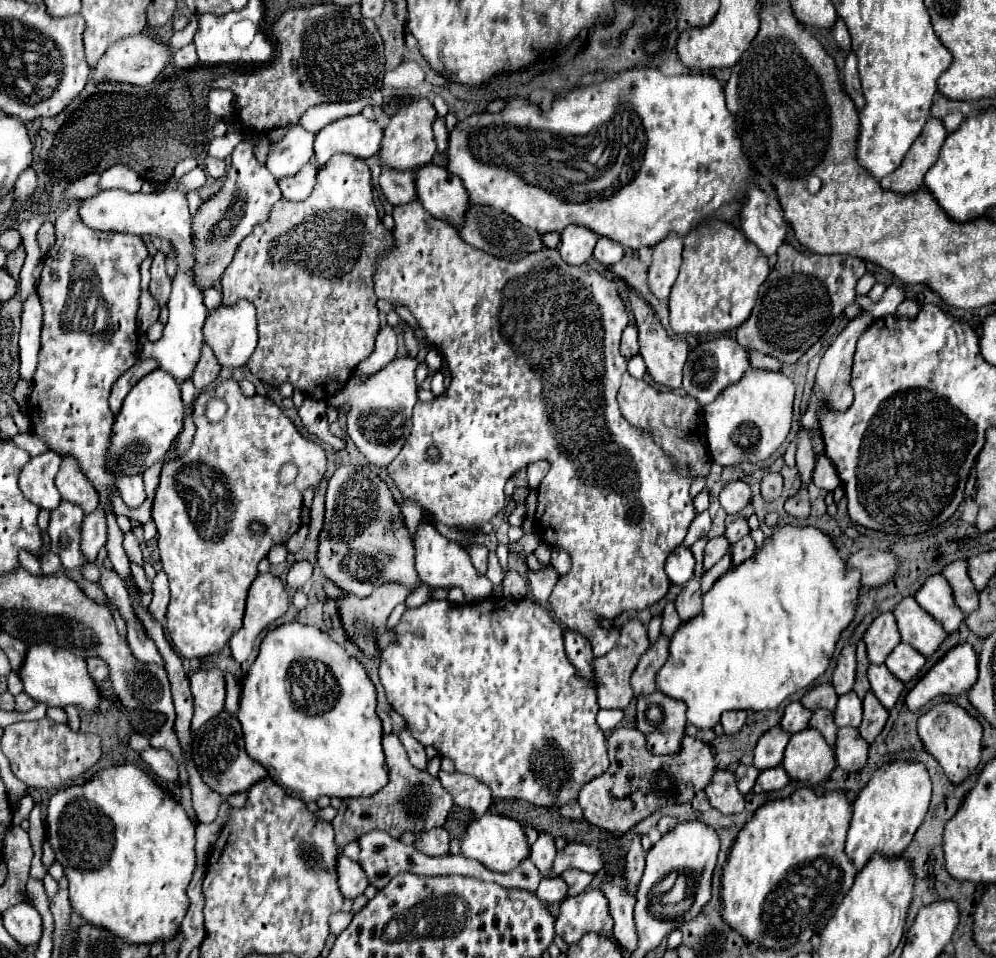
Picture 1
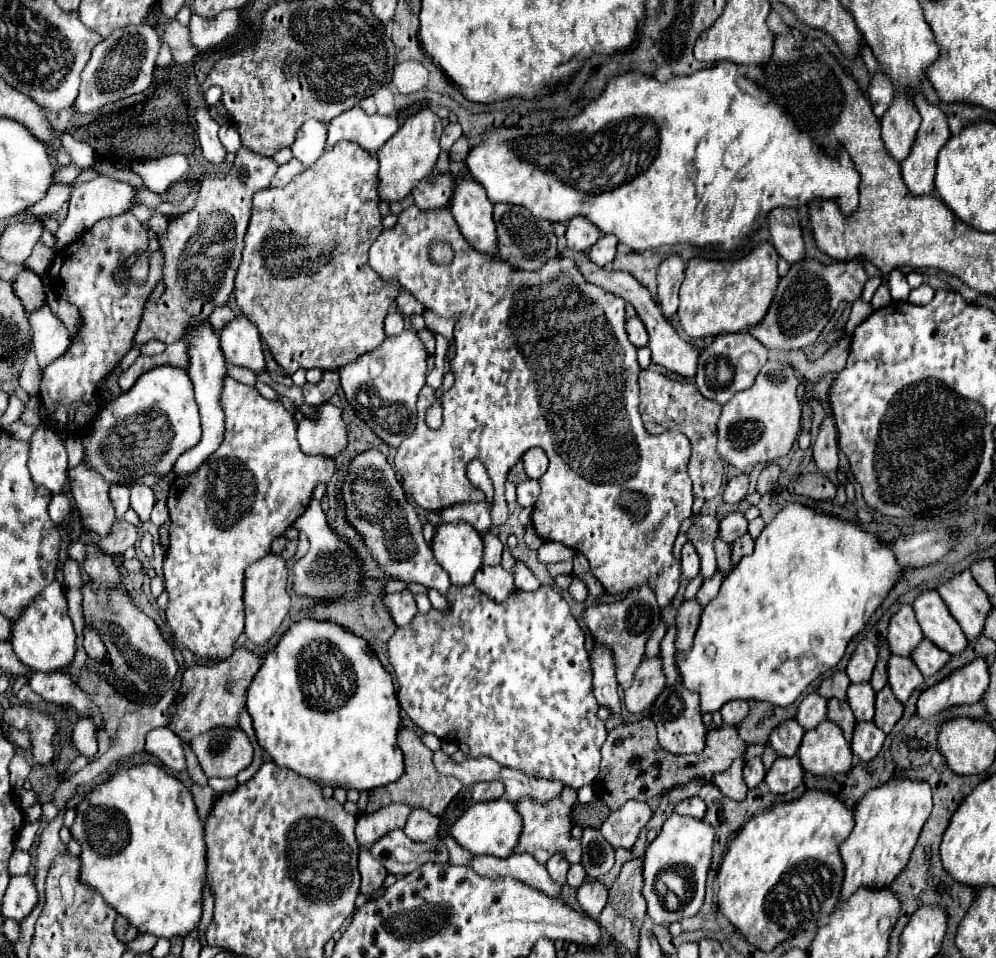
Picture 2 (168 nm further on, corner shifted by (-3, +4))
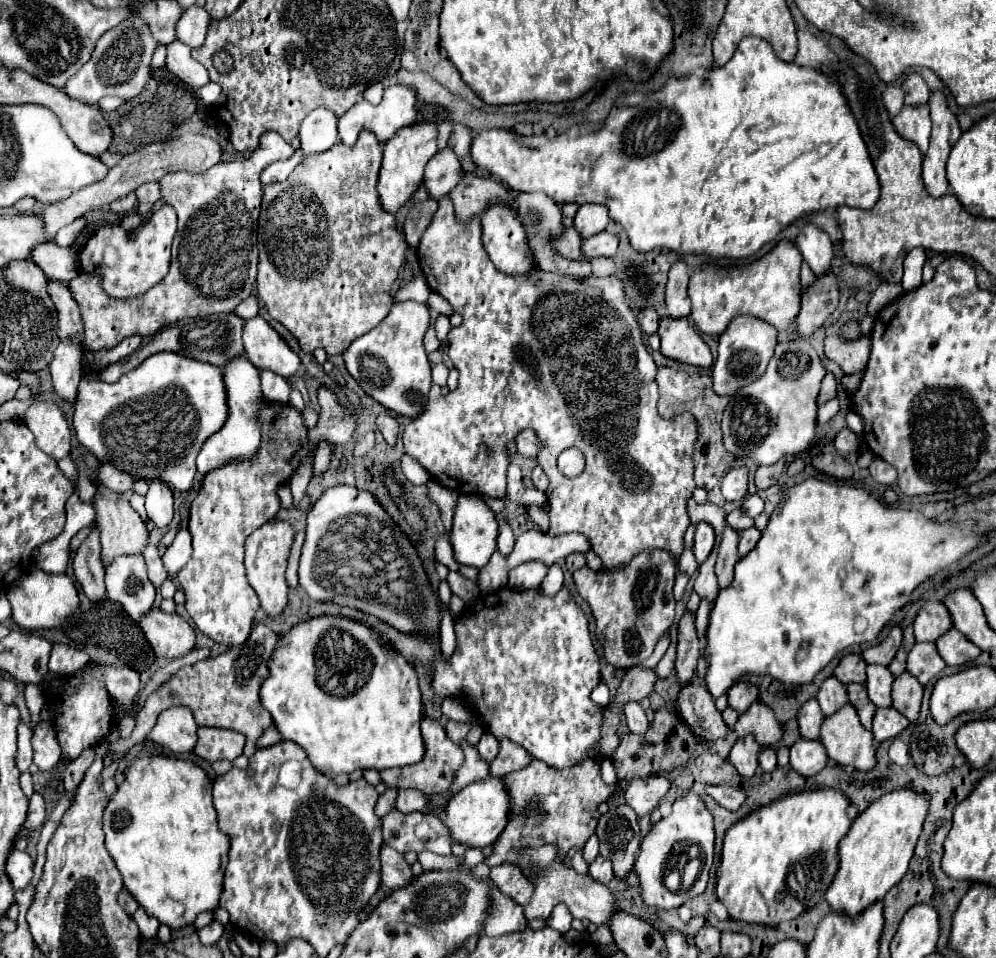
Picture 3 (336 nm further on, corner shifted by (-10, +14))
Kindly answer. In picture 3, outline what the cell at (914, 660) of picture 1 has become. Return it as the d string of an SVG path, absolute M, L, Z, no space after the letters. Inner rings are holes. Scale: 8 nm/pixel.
M954 628L936 640L936 648L948 666L962 666L980 654L980 650Z

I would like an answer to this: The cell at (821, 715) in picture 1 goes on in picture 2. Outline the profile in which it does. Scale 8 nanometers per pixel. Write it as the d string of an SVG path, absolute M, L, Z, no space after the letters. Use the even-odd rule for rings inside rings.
M831 698L829 700L829 712L827 712L827 718L833 720L835 724L839 724L843 728L843 734L845 734L845 740L851 742L851 736L853 736L853 728L855 728L855 716L849 708L849 704L845 700L837 700L837 698Z

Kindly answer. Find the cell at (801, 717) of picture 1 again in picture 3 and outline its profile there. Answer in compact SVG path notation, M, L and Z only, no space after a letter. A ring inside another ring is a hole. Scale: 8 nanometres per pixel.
M834 676L826 678L816 694L816 700L820 704L820 710L824 716L832 716L836 710L840 710L844 704L848 704L846 686L838 682Z

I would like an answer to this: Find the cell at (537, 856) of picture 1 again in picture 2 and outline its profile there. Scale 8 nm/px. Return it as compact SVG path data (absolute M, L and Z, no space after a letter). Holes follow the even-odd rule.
M551 856L547 862L547 870L549 874L559 882L565 884L567 882L567 870L569 870L569 862L563 856Z

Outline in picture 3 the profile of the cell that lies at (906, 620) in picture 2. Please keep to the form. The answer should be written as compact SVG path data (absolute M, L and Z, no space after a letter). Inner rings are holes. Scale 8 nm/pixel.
M926 600L922 602L922 608L918 610L912 626L916 642L936 642L944 632L952 628L952 620L942 602Z

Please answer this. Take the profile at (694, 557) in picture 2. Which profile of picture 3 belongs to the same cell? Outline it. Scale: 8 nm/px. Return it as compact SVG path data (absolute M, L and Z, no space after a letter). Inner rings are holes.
M700 522L700 524L696 526L694 546L692 546L692 552L694 552L694 558L696 558L698 564L702 564L702 562L708 558L712 546L714 546L714 530L712 530L712 526L708 526L706 522Z

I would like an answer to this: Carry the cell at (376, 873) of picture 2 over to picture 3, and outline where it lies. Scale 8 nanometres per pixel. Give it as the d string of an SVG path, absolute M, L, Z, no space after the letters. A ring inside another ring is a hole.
M388 846L380 848L380 874L382 874L382 884L390 890L406 886L414 878L410 866L400 856L400 852L390 850Z

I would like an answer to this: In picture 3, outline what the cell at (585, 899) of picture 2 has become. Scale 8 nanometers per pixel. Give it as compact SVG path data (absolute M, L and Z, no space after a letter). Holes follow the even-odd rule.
M598 856L592 864L590 864L590 870L588 874L604 884L608 884L612 878L614 878L614 870L612 870L612 862L608 862L608 858L602 858Z

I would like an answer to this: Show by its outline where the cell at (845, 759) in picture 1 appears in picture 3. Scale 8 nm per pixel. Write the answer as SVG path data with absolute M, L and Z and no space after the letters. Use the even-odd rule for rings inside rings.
M878 708L872 720L872 734L876 742L884 742L896 738L910 722L892 708Z

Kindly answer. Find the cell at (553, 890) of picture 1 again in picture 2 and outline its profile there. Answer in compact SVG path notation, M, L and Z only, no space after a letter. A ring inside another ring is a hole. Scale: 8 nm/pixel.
M573 864L571 868L569 868L569 876L567 876L567 882L569 882L569 886L575 886L575 888L579 888L583 882L585 882L585 870L583 870L583 866L581 864Z

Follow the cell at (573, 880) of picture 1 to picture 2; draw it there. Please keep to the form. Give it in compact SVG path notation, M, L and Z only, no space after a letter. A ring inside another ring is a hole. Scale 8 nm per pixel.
M565 786L559 796L549 802L537 802L531 796L523 796L515 802L517 812L523 818L523 832L521 832L521 852L533 854L543 864L548 861L551 854L565 854L569 864L581 860L581 842L571 836L573 828L573 808L577 806L577 790Z

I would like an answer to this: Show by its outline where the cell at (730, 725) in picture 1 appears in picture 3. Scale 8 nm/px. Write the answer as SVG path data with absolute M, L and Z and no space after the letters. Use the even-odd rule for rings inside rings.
M742 680L738 684L734 684L730 690L728 690L728 704L730 708L734 708L738 714L742 714L744 710L748 710L748 706L758 698L758 688L748 682L748 680Z

